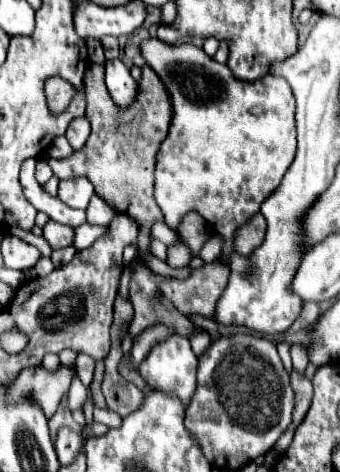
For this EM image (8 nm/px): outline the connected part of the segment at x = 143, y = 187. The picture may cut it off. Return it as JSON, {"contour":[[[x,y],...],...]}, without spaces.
{"contour":[[[89,62],[85,70],[85,96],[87,120],[91,122],[91,136],[87,144],[65,160],[49,158],[47,162],[59,180],[69,180],[75,176],[89,178],[97,196],[101,196],[119,214],[127,214],[137,222],[137,248],[141,252],[139,260],[143,266],[147,266],[143,254],[151,252],[151,226],[153,222],[163,220],[161,210],[157,210],[157,204],[153,200],[153,186],[157,148],[161,146],[161,140],[165,140],[169,132],[169,120],[173,118],[169,92],[165,92],[165,84],[161,84],[161,78],[153,72],[153,68],[143,66],[143,78],[139,82],[137,98],[129,110],[121,110],[113,104],[105,88],[103,64]]]}

